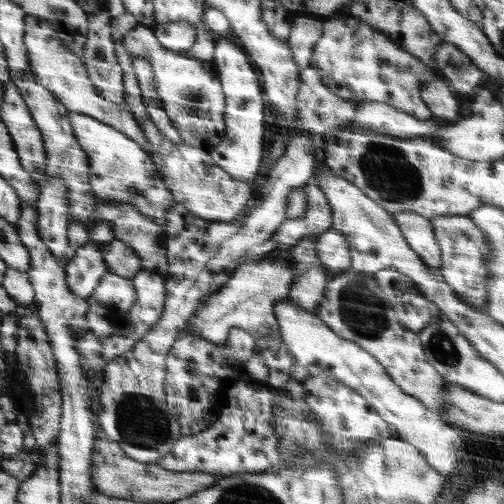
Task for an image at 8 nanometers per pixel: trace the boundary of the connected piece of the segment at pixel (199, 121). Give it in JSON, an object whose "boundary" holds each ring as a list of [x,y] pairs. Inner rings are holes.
{"boundary":[[[139,25],[126,33],[121,42],[133,57],[145,58],[151,62],[155,80],[154,86],[160,95],[163,109],[172,121],[173,127],[180,133],[183,142],[190,146],[200,147],[205,151],[212,151],[218,144],[222,144],[220,140],[224,138],[224,132],[227,132],[227,130],[224,130],[226,114],[224,110],[224,94],[222,94],[222,88],[220,88],[218,69],[214,66],[214,63],[201,61],[190,52],[172,51],[162,47],[154,35],[154,28],[144,25]]]}

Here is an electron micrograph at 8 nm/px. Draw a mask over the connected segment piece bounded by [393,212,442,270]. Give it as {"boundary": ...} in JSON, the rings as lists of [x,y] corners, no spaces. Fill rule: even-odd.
{"boundary":[[[414,212],[395,213],[393,218],[411,250],[420,255],[428,267],[439,270],[442,265],[442,248],[435,238],[431,220]]]}

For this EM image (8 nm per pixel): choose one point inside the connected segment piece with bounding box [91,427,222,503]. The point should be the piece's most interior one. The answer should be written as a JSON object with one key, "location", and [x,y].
{"location":[116,474]}

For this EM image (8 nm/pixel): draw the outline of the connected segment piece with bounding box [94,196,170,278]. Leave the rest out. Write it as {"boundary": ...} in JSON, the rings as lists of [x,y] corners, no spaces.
{"boundary":[[[95,196],[94,204],[96,204],[96,212],[94,220],[108,220],[114,226],[113,234],[116,240],[126,243],[136,252],[136,255],[142,260],[142,268],[152,271],[154,274],[162,275],[164,278],[170,276],[170,260],[167,258],[167,232],[162,230],[164,226],[156,226],[150,218],[142,216],[140,212],[136,212],[130,205],[116,206],[120,203],[100,204],[99,198]]]}

